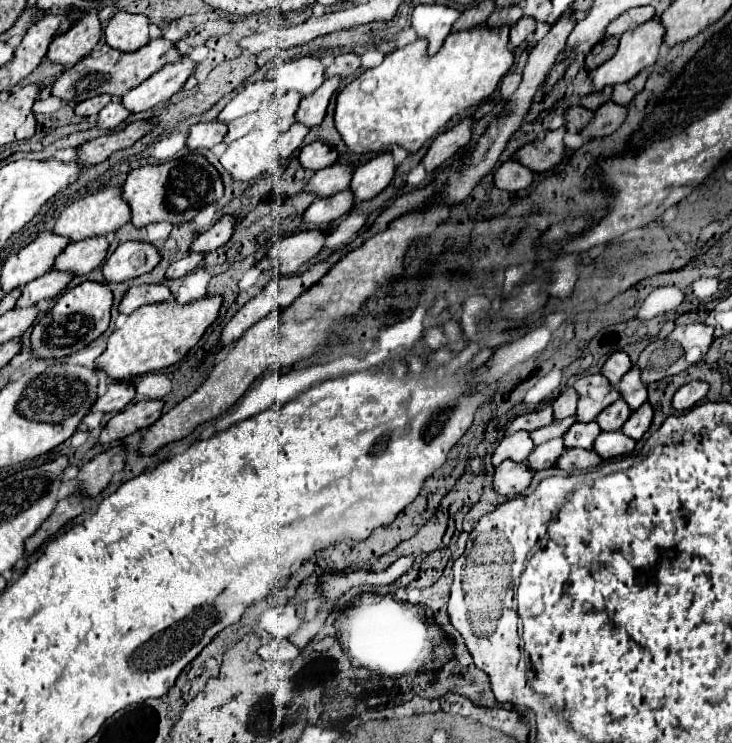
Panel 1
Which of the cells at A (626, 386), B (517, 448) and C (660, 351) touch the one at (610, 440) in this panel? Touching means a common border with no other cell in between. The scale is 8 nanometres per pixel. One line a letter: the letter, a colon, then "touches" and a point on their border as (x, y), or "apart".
A: apart
B: apart
C: apart

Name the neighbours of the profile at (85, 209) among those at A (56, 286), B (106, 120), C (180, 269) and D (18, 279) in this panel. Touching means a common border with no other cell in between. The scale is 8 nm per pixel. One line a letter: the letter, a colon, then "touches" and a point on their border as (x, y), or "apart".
A: apart
B: apart
C: apart
D: touches (61, 236)

